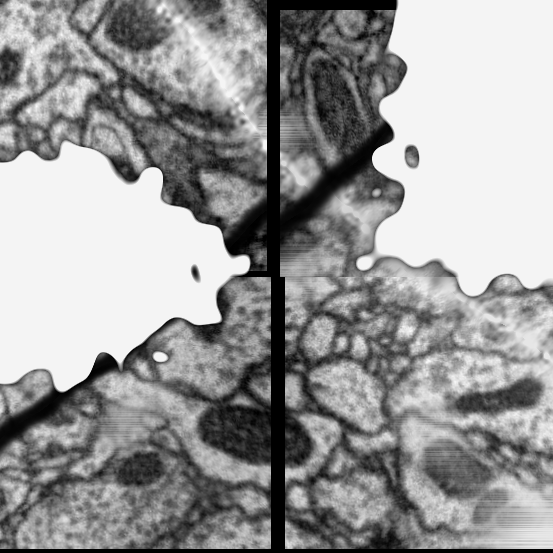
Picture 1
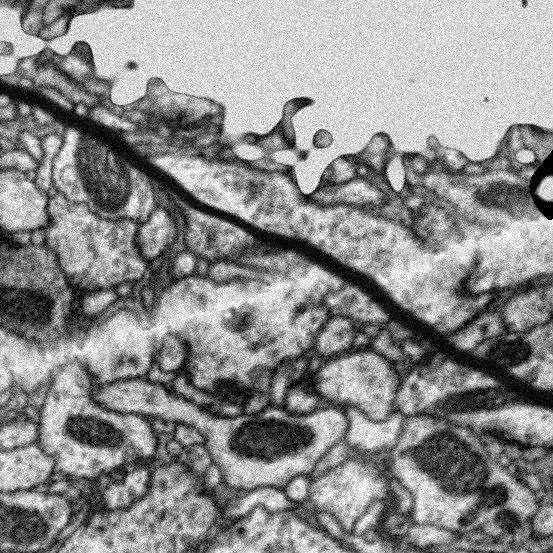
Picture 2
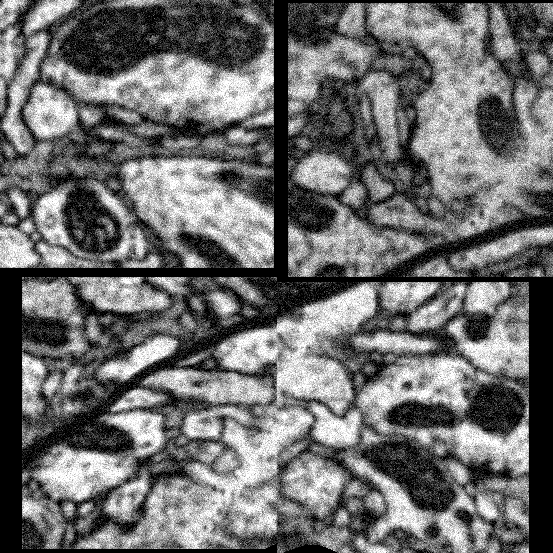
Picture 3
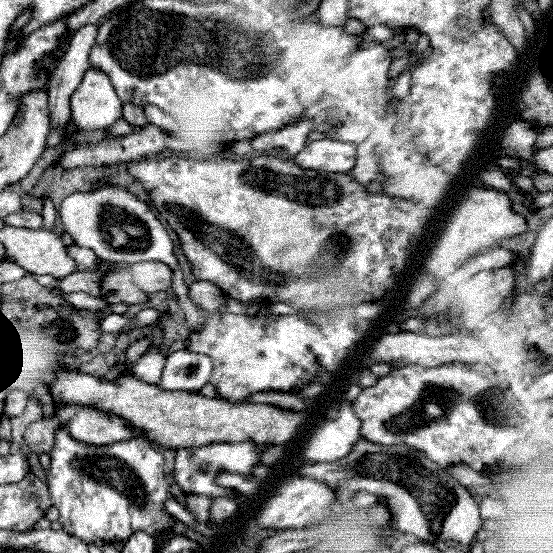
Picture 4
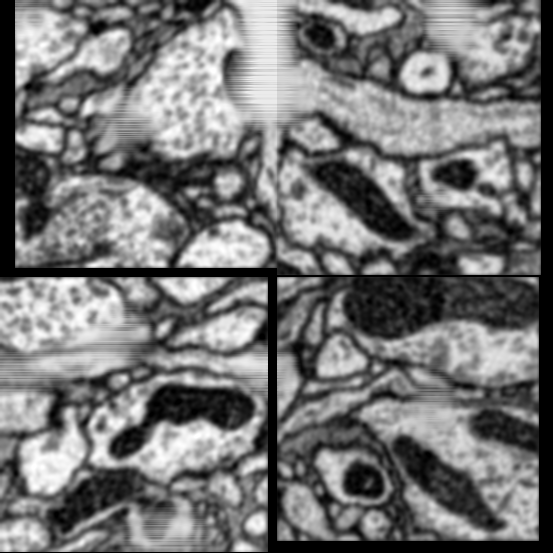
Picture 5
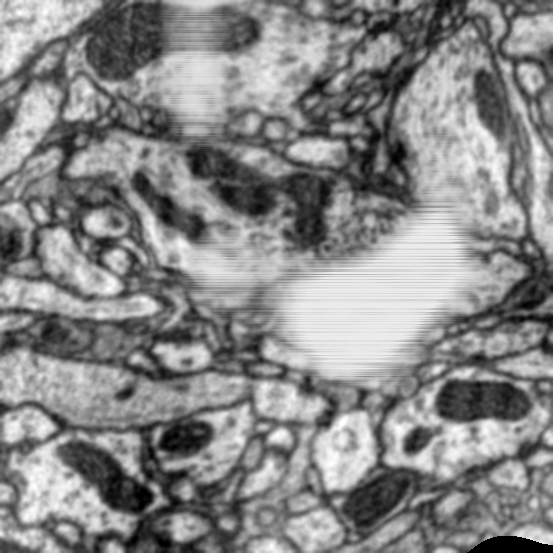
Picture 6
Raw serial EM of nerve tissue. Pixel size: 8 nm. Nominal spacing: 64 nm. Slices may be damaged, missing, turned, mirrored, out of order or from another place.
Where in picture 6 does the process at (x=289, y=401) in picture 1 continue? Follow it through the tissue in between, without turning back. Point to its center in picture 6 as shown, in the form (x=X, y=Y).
(x=272, y=470)

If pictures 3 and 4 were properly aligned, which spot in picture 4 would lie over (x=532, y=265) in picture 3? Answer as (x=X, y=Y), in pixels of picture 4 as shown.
(x=503, y=257)

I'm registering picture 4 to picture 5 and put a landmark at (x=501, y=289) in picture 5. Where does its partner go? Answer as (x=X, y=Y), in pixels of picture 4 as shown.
(x=236, y=39)

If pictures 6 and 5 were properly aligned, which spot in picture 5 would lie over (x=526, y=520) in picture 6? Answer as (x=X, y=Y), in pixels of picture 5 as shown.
(x=231, y=532)

